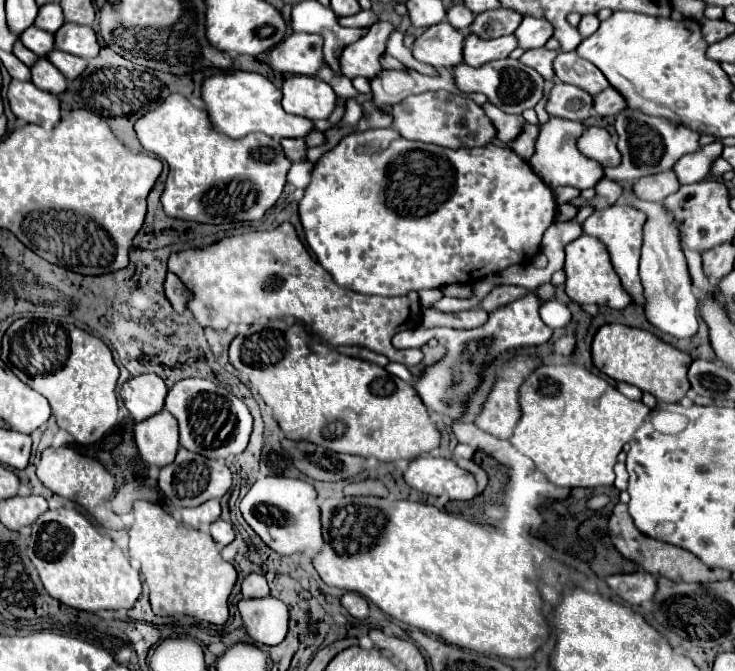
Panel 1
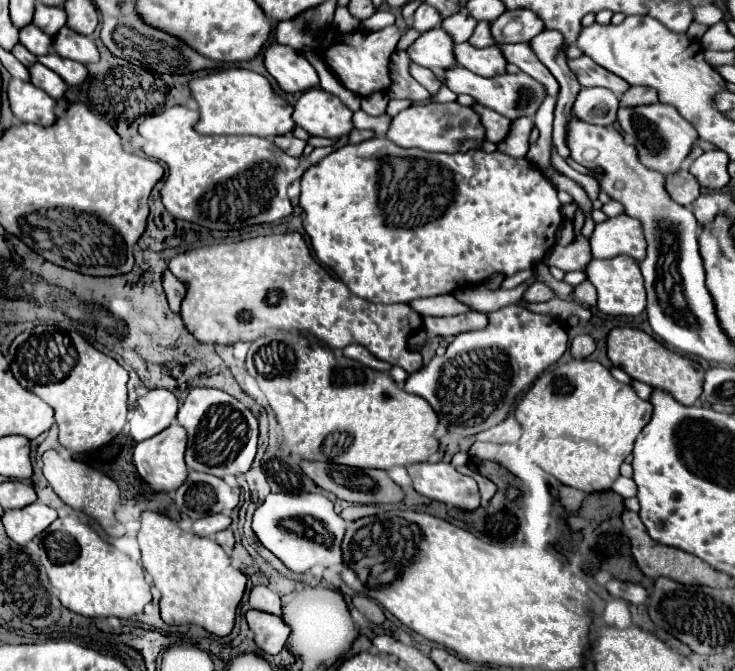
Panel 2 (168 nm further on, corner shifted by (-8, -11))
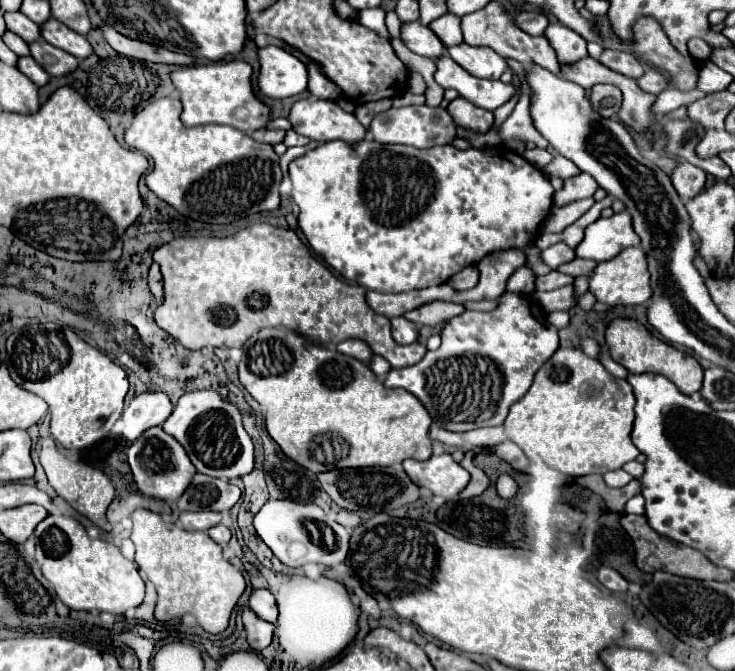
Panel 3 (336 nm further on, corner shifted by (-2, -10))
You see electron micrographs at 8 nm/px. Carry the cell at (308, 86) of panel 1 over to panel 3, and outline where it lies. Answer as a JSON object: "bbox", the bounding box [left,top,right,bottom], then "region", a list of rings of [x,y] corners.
{"bbox":[288,99,366,147],"region":[[[300,99],[294,103],[288,119],[296,133],[312,141],[324,143],[340,139],[354,147],[366,135],[366,129],[358,123],[358,119],[340,109],[334,101]]]}

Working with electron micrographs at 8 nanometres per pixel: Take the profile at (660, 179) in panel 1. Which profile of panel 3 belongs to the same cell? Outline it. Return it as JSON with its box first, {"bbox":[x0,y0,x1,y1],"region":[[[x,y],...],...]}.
{"bbox":[672,161,706,199],"region":[[[684,161],[684,163],[676,165],[676,169],[672,173],[672,183],[680,197],[692,199],[694,195],[698,195],[704,189],[706,173],[700,167]]]}

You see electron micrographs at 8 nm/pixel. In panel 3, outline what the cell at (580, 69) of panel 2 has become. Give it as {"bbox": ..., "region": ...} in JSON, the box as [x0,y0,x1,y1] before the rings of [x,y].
{"bbox":[598,51,644,79],"region":[[[604,51],[600,57],[598,57],[600,63],[604,63],[606,67],[626,75],[626,77],[634,77],[638,79],[640,75],[644,75],[644,67],[642,63],[638,63],[638,59],[634,59],[634,55],[626,53],[626,51]]]}

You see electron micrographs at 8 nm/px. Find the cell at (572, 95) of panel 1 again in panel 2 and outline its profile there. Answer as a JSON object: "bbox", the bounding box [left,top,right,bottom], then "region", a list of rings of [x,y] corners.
{"bbox":[572,88,618,126],"region":[[[582,88],[572,106],[578,120],[596,126],[610,126],[616,120],[618,98],[606,88]]]}

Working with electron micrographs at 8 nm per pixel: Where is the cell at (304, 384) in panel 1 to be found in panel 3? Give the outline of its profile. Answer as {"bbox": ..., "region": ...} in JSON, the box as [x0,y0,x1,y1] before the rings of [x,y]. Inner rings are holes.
{"bbox":[238,329,432,473],"region":[[[262,329],[244,343],[244,355],[238,367],[244,389],[266,409],[266,429],[280,449],[298,465],[322,473],[334,467],[386,467],[412,457],[426,461],[432,457],[428,427],[432,423],[422,403],[402,389],[386,389],[382,381],[362,361],[330,351],[306,341],[306,337],[288,329]],[[342,441],[348,443],[348,455],[342,459]]]}

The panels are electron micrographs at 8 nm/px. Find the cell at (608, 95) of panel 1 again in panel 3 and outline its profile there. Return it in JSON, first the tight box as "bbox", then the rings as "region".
{"bbox":[638,69,668,95],"region":[[[648,69],[648,71],[638,79],[638,85],[640,85],[644,91],[648,91],[648,93],[658,95],[660,91],[664,91],[664,89],[668,87],[668,81],[664,79],[662,73],[658,73],[658,71],[654,71],[654,69]]]}

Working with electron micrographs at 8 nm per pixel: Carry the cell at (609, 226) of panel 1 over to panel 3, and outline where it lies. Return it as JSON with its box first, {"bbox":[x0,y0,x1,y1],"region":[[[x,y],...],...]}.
{"bbox":[576,211,640,261],"region":[[[628,211],[614,213],[612,217],[590,223],[586,227],[582,243],[576,247],[576,257],[592,261],[610,261],[622,249],[638,245],[640,239],[632,229],[632,219]]]}

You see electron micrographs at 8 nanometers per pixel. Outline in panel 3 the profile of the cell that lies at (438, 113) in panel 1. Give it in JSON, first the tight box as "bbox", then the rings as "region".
{"bbox":[370,107,456,147],"region":[[[392,107],[388,111],[378,113],[370,123],[370,137],[378,143],[400,143],[410,147],[436,147],[436,145],[448,145],[452,139],[456,139],[456,125],[448,111],[444,107]]]}

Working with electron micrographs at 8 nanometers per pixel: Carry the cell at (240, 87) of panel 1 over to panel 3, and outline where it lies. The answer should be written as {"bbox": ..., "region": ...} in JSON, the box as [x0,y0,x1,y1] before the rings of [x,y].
{"bbox":[170,61,270,133],"region":[[[228,61],[228,63],[212,63],[212,65],[186,65],[178,67],[170,73],[170,79],[174,87],[180,93],[182,101],[182,115],[180,121],[186,127],[204,125],[204,123],[218,123],[218,125],[230,125],[244,133],[252,133],[256,129],[266,127],[270,109],[256,99],[252,93],[250,83],[252,67],[246,61]]]}

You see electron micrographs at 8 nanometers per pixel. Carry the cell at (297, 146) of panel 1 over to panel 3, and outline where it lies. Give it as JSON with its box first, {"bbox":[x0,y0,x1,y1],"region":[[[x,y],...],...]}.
{"bbox":[250,129,284,145],"region":[[[258,129],[250,133],[252,139],[260,141],[260,143],[268,143],[268,145],[276,145],[284,139],[284,131],[282,129]]]}

